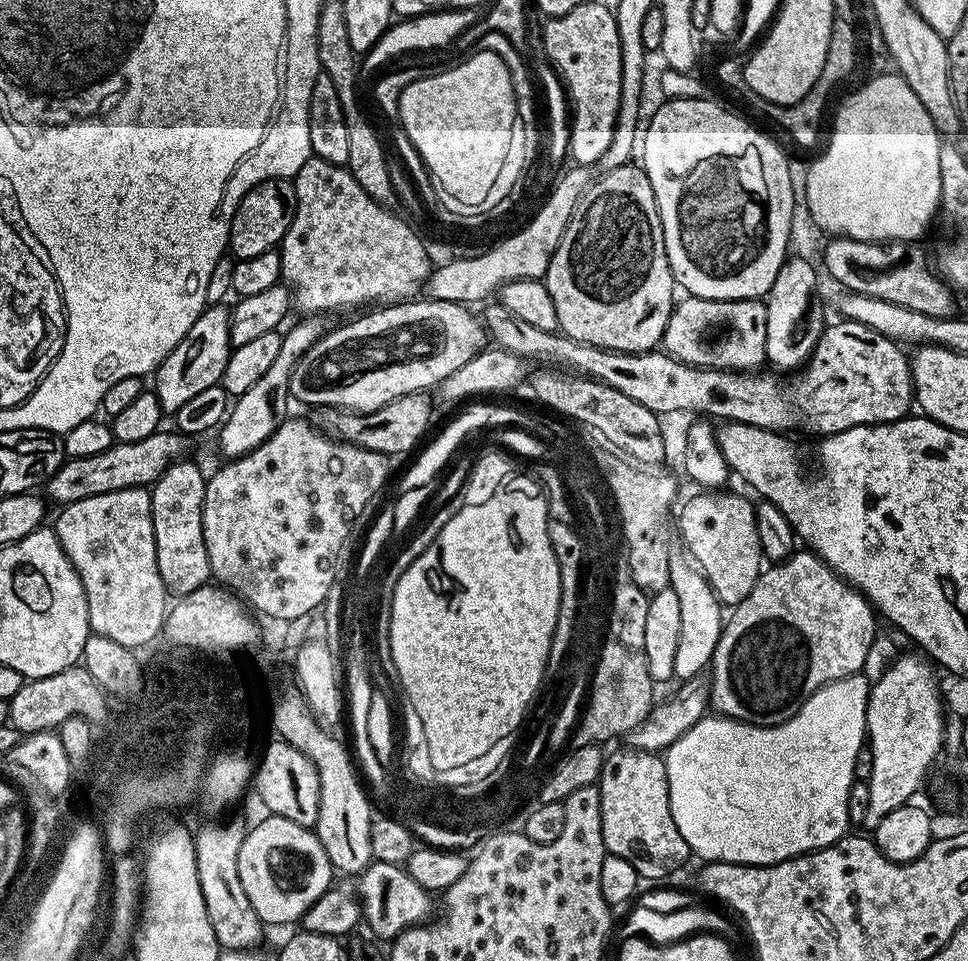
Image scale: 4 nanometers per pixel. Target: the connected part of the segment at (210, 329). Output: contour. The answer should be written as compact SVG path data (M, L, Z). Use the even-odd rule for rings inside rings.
M205 307L204 313L194 322L194 326L190 326L186 338L178 342L175 350L156 369L154 391L165 413L174 414L178 406L185 404L189 398L194 398L194 394L220 383L222 370L226 370L228 354L232 348L229 315L227 307Z

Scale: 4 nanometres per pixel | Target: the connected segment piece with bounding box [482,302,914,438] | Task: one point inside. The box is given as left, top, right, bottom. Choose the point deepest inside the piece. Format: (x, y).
(855, 376)

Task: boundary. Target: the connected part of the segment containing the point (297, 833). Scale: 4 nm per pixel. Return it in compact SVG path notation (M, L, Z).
M261 817L258 822L241 837L234 857L240 888L264 924L275 927L297 923L331 889L333 866L313 829L279 817Z

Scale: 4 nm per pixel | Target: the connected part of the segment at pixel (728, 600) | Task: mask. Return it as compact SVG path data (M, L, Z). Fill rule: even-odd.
M704 490L701 496L688 500L680 512L680 536L687 555L703 572L721 605L735 606L750 594L756 584L754 570L744 570L744 544L760 544L756 529L756 509L753 501L735 496L727 490Z

